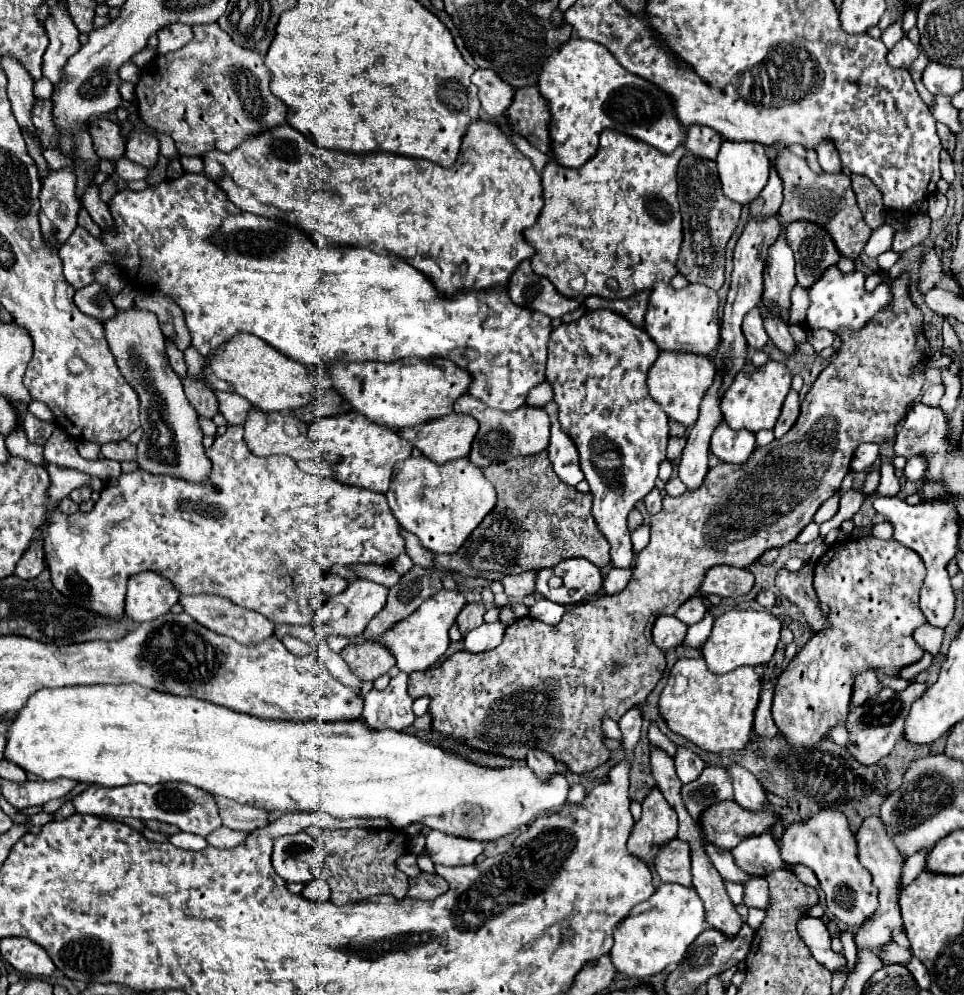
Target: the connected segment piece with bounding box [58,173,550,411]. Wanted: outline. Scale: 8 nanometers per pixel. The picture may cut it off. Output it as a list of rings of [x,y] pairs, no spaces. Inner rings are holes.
[[[183,173],[182,177],[150,185],[144,191],[130,191],[130,189],[118,191],[110,199],[108,207],[110,207],[110,213],[114,219],[112,231],[102,231],[102,237],[96,239],[86,229],[76,227],[76,231],[70,235],[70,239],[58,249],[66,281],[74,289],[80,289],[80,287],[90,285],[94,281],[94,269],[98,265],[122,263],[122,267],[136,267],[136,273],[134,273],[136,281],[138,279],[142,283],[152,281],[152,285],[160,293],[164,293],[166,297],[172,297],[172,301],[184,311],[186,327],[188,327],[190,337],[192,337],[192,347],[202,357],[208,357],[214,349],[218,349],[220,345],[224,345],[228,339],[232,339],[238,333],[252,333],[252,335],[264,339],[268,345],[272,345],[280,353],[284,353],[286,357],[300,361],[302,365],[308,365],[308,367],[326,367],[326,365],[332,365],[334,361],[382,361],[382,363],[390,363],[390,361],[398,361],[404,357],[420,357],[420,359],[444,357],[444,359],[454,361],[458,367],[466,369],[472,375],[472,385],[468,389],[468,393],[472,393],[472,397],[480,399],[488,407],[502,409],[502,411],[514,411],[520,405],[524,405],[528,391],[546,379],[544,369],[546,369],[546,349],[548,349],[548,337],[550,337],[550,319],[548,317],[534,317],[534,313],[530,313],[528,309],[514,305],[508,297],[508,291],[502,287],[494,287],[488,291],[458,293],[454,297],[440,297],[436,293],[434,285],[430,283],[430,279],[426,275],[418,273],[416,269],[410,269],[410,265],[406,261],[400,261],[396,257],[376,255],[370,249],[358,249],[358,247],[320,249],[318,245],[314,245],[314,241],[310,241],[310,237],[306,237],[306,233],[302,233],[302,229],[240,211],[236,205],[230,203],[230,199],[224,195],[224,191],[218,185],[214,185],[214,181],[206,179],[206,175],[202,175],[202,173],[198,173],[198,175],[196,173]]]

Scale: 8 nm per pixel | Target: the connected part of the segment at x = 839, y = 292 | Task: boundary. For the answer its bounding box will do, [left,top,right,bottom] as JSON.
[806,267,892,331]

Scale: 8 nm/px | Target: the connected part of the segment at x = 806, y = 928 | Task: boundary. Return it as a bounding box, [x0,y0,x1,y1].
[798,917,846,973]

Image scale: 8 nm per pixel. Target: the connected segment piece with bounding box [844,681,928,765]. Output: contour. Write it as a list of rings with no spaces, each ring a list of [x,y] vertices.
[[[912,681],[904,691],[896,693],[892,689],[880,689],[872,699],[868,699],[864,705],[850,709],[848,719],[846,719],[846,729],[848,729],[848,743],[846,749],[848,753],[860,763],[860,765],[874,765],[882,757],[886,757],[898,739],[902,739],[902,725],[906,719],[906,713],[910,711],[910,705],[926,691],[926,683]]]

